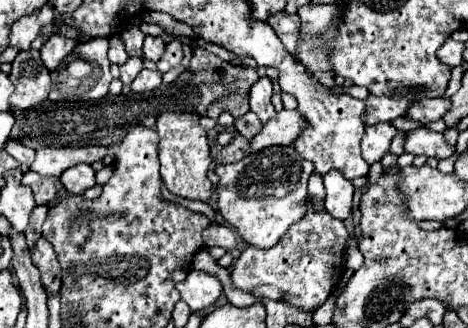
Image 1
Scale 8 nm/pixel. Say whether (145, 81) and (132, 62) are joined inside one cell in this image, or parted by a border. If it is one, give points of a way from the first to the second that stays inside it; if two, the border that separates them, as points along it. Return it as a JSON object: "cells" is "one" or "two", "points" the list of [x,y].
{"cells":"two","points":[[131,86],[131,83],[133,83],[133,81],[136,79],[136,76],[141,72],[141,69],[144,68]]}

